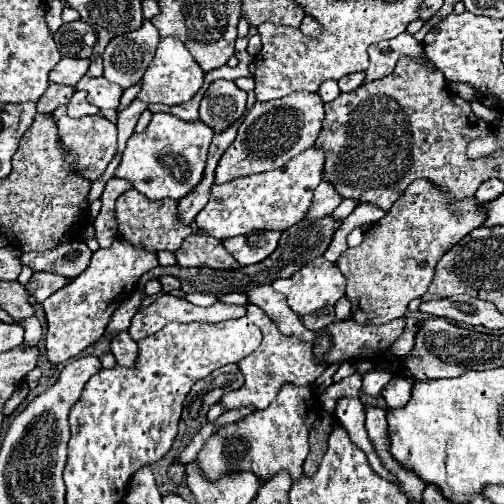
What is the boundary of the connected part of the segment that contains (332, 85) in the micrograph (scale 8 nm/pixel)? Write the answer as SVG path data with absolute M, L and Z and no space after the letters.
M326 80L326 82L320 86L318 94L322 96L322 100L324 100L324 102L334 100L334 98L338 98L338 96L340 96L340 86L338 86L338 82L336 82L336 80Z

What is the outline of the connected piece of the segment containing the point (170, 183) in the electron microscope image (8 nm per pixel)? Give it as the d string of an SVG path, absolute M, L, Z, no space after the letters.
M158 112L152 116L148 128L142 134L130 136L116 178L130 180L136 190L152 200L180 200L202 180L212 138L214 130L208 128L202 120L184 122L174 114Z

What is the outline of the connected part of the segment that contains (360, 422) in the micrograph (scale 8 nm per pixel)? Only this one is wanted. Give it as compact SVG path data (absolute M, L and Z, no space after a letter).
M340 398L336 402L336 410L334 416L338 418L338 424L348 432L348 438L360 446L360 450L366 454L372 470L376 474L380 474L380 478L400 486L400 482L396 480L396 476L382 464L382 460L378 458L374 444L368 438L368 432L364 428L364 404L360 402L360 398Z

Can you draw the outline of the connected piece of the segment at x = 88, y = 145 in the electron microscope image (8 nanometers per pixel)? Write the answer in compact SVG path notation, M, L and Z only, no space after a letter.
M64 114L58 120L58 134L60 134L60 142L68 150L66 162L76 164L76 170L90 182L94 182L96 178L100 178L104 174L108 162L114 158L114 154L118 150L116 126L112 122L108 122L106 118L102 118L100 114L98 116L82 116L82 118L70 118Z

